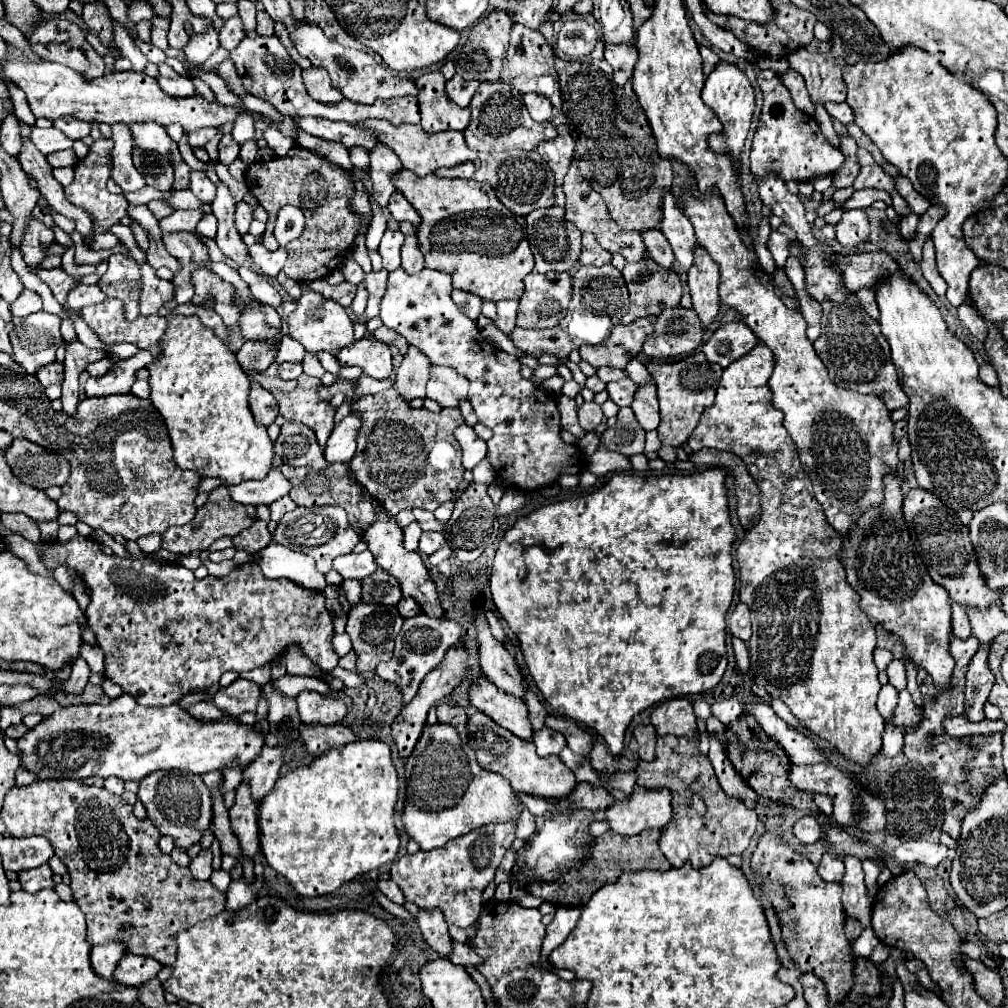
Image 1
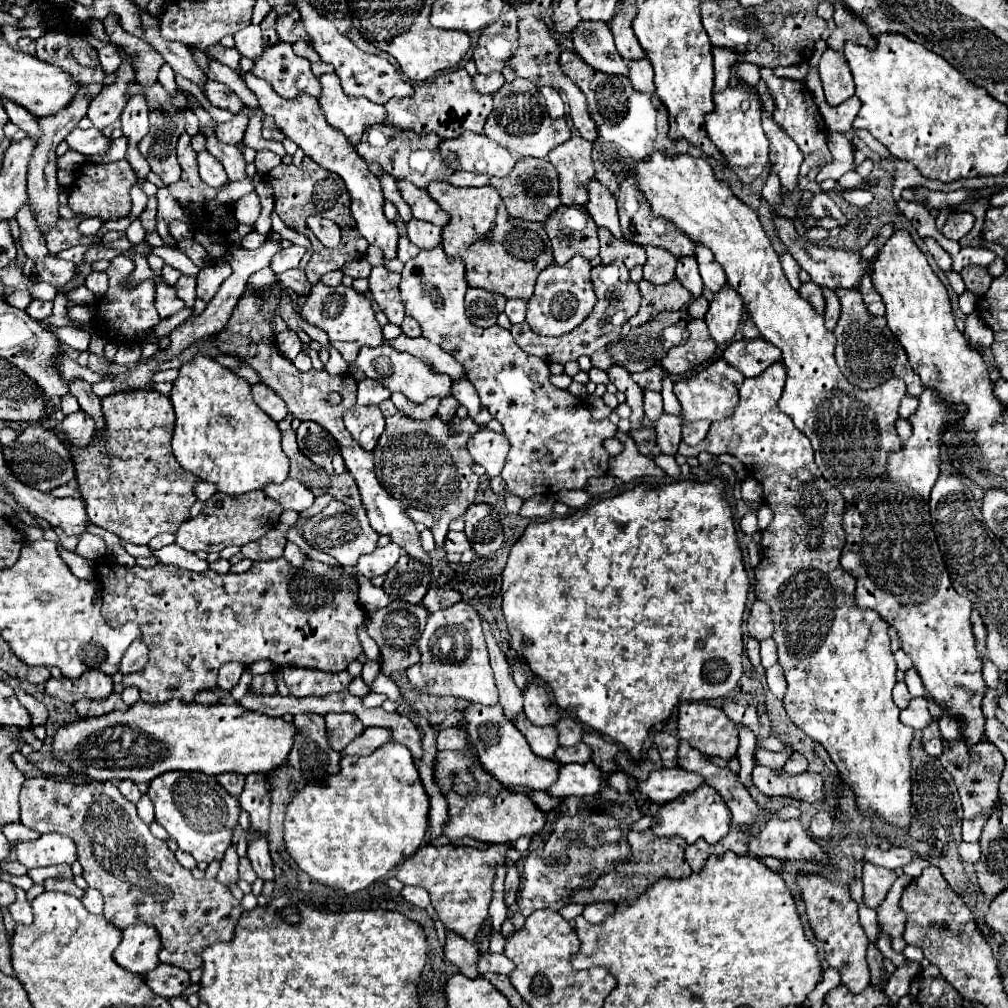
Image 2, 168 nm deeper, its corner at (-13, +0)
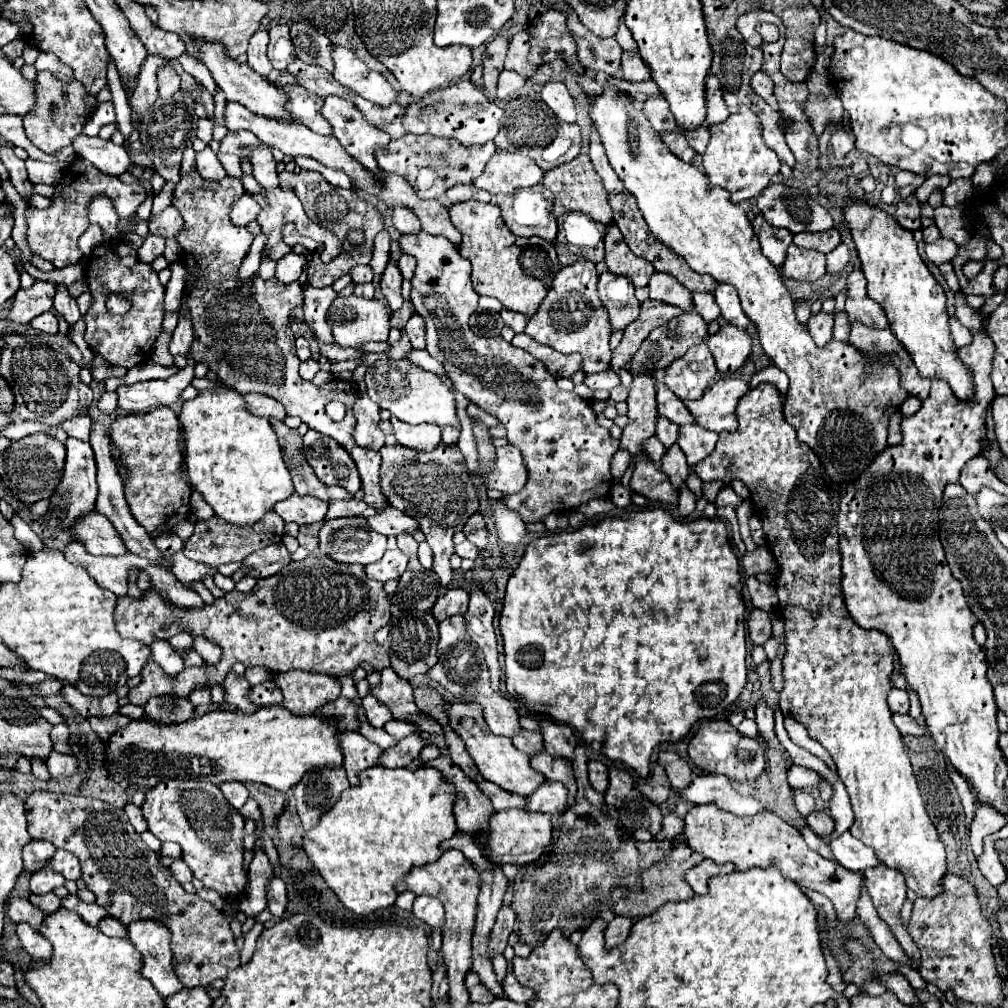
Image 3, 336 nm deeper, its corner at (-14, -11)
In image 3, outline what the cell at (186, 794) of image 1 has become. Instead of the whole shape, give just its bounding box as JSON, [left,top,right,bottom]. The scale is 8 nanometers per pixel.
[141,780,247,898]

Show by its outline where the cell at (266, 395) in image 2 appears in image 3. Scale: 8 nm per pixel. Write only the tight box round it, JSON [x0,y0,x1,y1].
[243,394,285,420]

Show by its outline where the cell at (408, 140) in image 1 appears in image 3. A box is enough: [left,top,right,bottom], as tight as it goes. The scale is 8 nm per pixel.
[473,152,543,194]

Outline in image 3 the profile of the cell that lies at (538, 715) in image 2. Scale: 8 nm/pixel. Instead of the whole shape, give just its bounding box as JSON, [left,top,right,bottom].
[541,720,577,760]

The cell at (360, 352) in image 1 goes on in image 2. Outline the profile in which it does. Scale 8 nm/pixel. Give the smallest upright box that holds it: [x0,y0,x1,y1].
[352,345,452,405]

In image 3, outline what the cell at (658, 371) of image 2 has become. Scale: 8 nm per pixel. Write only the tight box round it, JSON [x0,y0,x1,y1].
[655,382,693,424]

